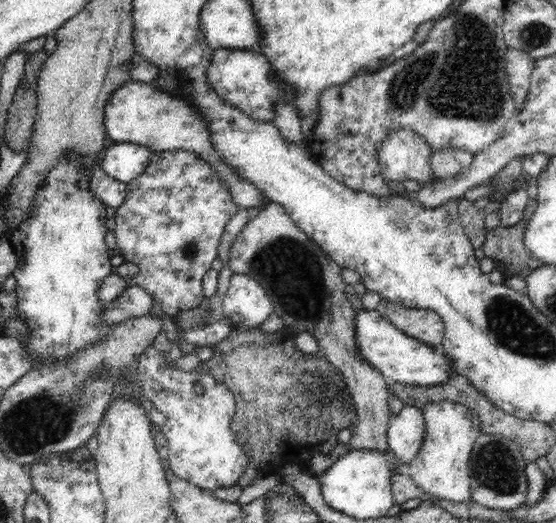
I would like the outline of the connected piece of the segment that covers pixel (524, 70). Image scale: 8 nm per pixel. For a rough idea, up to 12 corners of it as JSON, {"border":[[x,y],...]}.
{"border":[[507,50],[509,92],[515,111],[524,107],[536,59]]}

